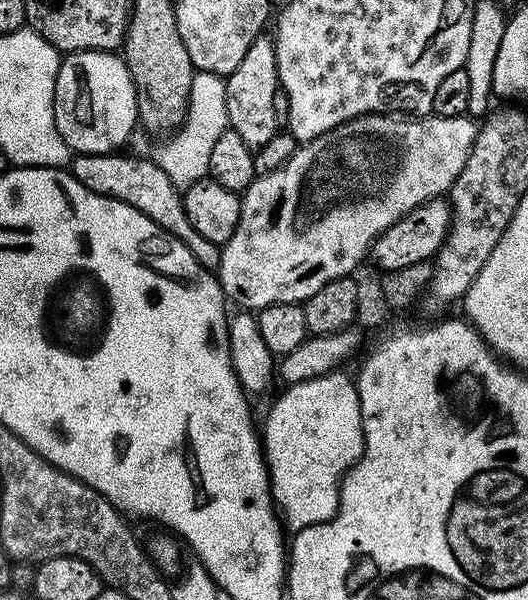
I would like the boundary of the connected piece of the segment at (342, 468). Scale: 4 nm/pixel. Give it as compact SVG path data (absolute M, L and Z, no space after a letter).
M342 369L330 370L327 374L322 374L316 378L310 378L304 382L293 382L286 387L287 391L276 400L271 406L271 411L267 414L267 419L261 422L261 445L263 456L267 463L267 477L271 479L271 500L281 519L282 525L288 531L298 532L316 526L322 522L327 522L339 512L339 483L343 481L344 474L359 461L363 455L363 417L359 407L359 394L355 390L352 375L343 374Z

